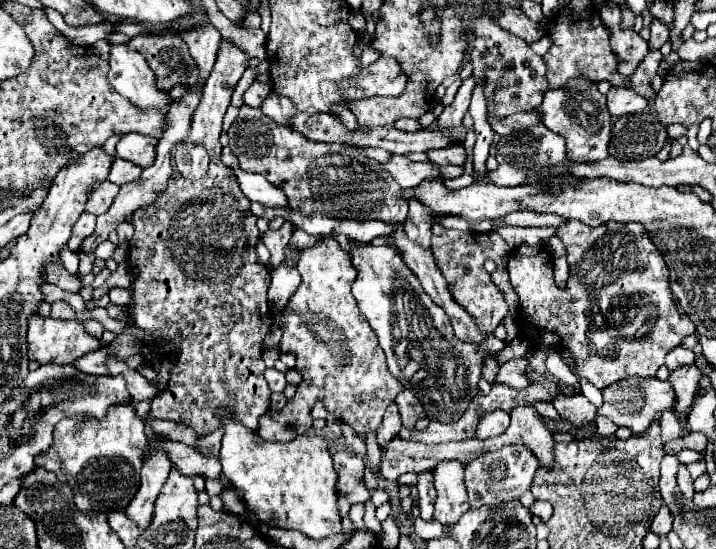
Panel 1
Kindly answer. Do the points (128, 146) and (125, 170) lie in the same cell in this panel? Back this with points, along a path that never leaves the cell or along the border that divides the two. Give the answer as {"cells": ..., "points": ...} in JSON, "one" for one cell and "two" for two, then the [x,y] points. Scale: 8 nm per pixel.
{"cells":"two","points":[[116,157],[120,157],[121,159],[131,161],[131,163],[134,163],[135,165],[138,165],[139,167],[143,168]]}

